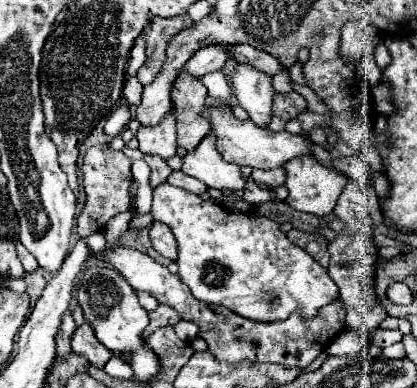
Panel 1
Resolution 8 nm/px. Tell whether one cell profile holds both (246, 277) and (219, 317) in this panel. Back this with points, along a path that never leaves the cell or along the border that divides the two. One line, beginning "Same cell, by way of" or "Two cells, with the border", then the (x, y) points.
Two cells, with the border (191, 289), (193, 296), (197, 300), (202, 300), (209, 304), (220, 304), (222, 307), (230, 308), (239, 316), (243, 316), (243, 318), (264, 322)

